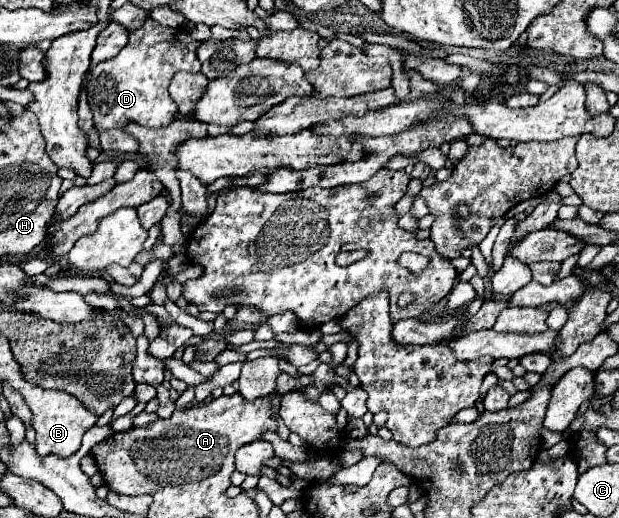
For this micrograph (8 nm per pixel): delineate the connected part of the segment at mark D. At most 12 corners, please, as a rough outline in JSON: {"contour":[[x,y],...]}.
{"contour":[[147,22],[87,72],[95,128],[161,128],[197,44]]}

